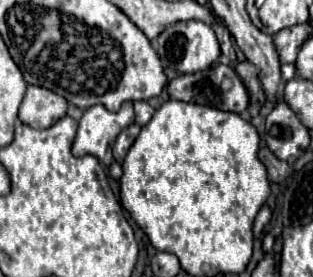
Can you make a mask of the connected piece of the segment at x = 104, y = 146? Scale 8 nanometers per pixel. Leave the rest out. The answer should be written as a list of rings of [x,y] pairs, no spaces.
[[[124,103],[120,111],[108,111],[104,105],[94,105],[84,111],[72,145],[76,157],[94,155],[102,165],[110,165],[112,145],[116,135],[134,123],[132,103]]]

